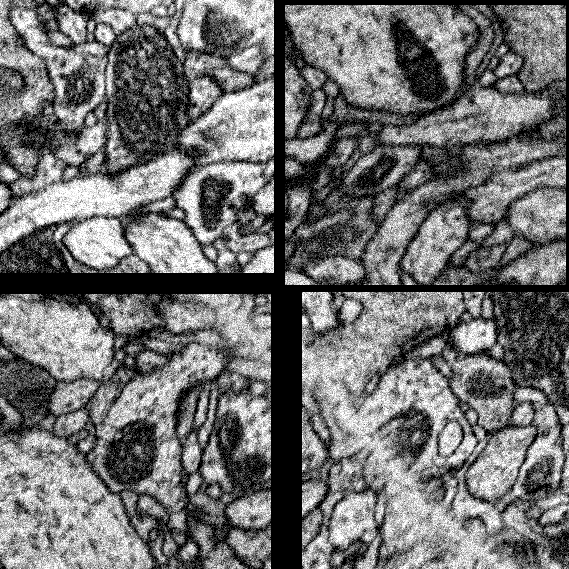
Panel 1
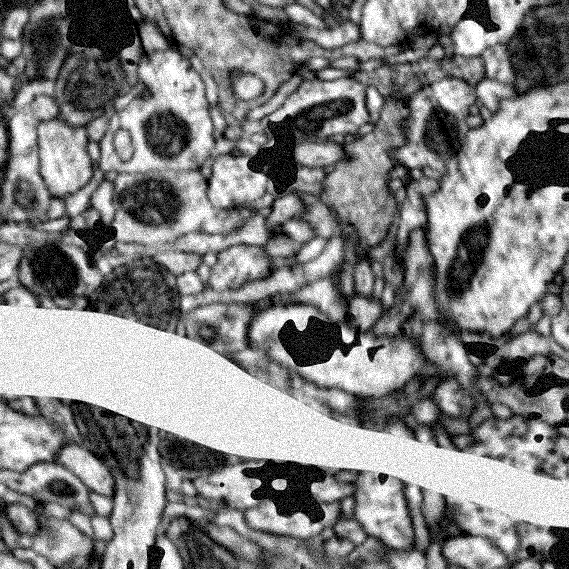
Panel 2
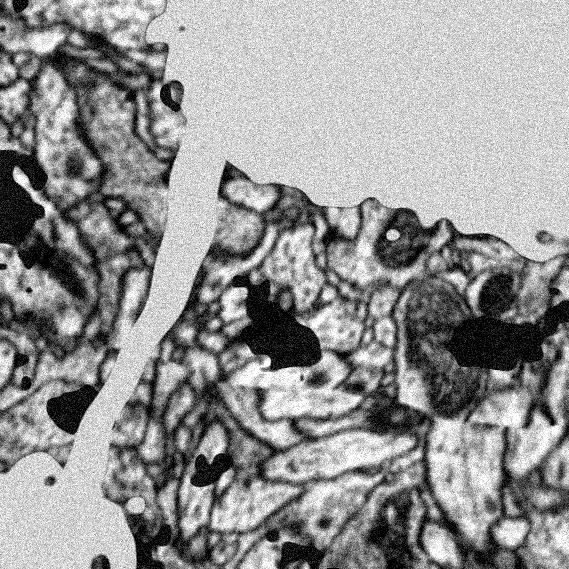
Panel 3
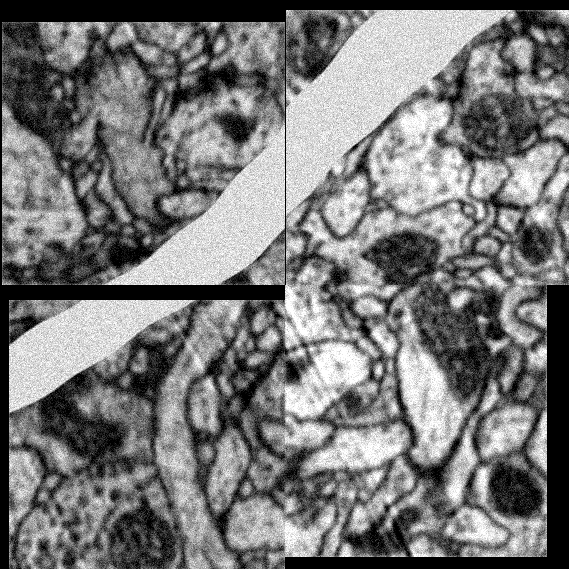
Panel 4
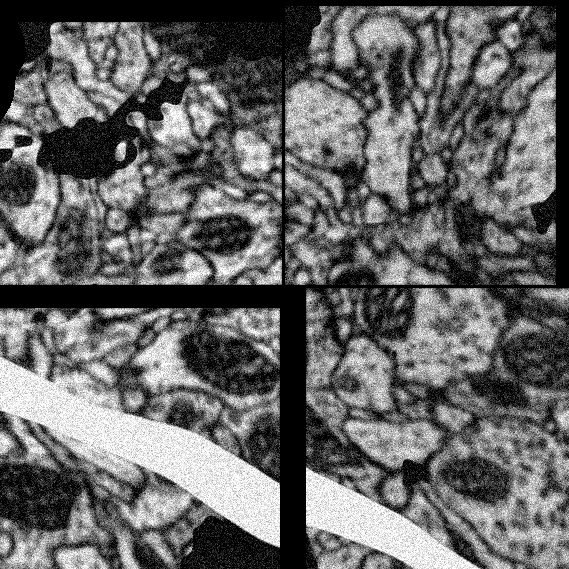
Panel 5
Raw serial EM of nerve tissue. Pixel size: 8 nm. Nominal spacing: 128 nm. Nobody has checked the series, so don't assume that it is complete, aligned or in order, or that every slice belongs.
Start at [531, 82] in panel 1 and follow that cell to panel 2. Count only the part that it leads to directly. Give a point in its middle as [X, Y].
[357, 190]

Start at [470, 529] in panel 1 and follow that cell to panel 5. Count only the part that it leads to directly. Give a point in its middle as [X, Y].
[168, 199]

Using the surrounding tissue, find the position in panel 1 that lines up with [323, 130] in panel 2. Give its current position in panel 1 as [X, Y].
[237, 470]

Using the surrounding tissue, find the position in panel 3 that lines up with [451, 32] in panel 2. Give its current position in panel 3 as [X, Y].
[46, 36]

